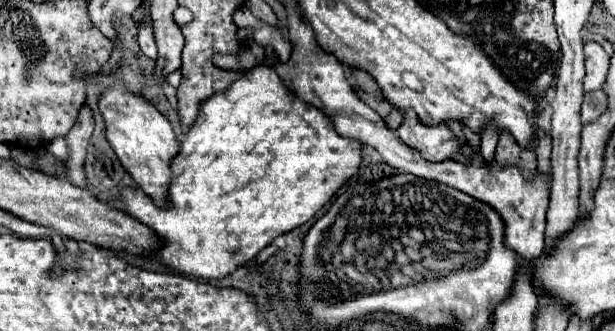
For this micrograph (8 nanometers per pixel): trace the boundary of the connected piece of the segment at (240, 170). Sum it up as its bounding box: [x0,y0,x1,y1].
[121,55,363,279]

